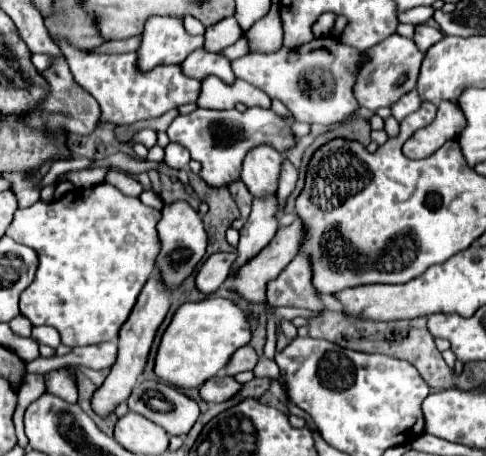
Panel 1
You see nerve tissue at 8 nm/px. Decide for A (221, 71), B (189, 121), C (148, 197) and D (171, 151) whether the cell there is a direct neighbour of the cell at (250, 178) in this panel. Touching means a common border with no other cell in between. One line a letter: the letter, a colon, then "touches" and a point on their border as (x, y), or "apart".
A: apart
B: touches (256, 147)
C: apart
D: apart

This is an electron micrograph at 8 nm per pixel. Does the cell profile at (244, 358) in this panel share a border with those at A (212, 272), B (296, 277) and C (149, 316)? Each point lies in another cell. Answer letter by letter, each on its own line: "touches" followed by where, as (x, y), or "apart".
A: apart
B: apart
C: apart

